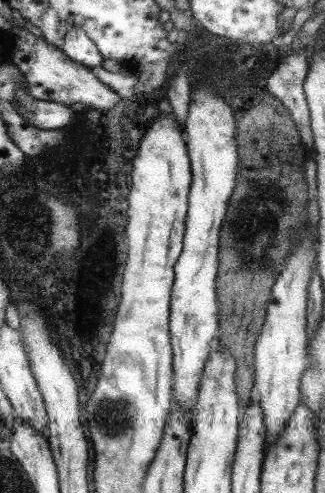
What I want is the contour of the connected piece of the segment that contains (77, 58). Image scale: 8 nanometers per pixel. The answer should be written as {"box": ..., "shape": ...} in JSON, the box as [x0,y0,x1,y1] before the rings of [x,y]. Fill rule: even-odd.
{"box":[63,26,104,69],"shape":[[[70,26],[70,30],[66,33],[63,51],[68,58],[89,69],[102,66],[102,62],[104,62],[97,46],[82,29],[78,29],[76,26]]]}

